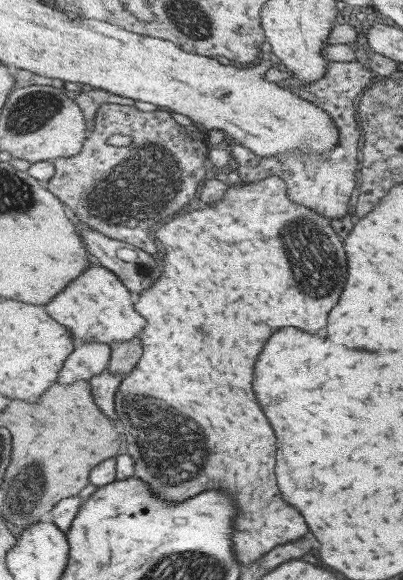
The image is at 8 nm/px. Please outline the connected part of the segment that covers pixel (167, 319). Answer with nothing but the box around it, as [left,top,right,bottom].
[116,176,348,564]

